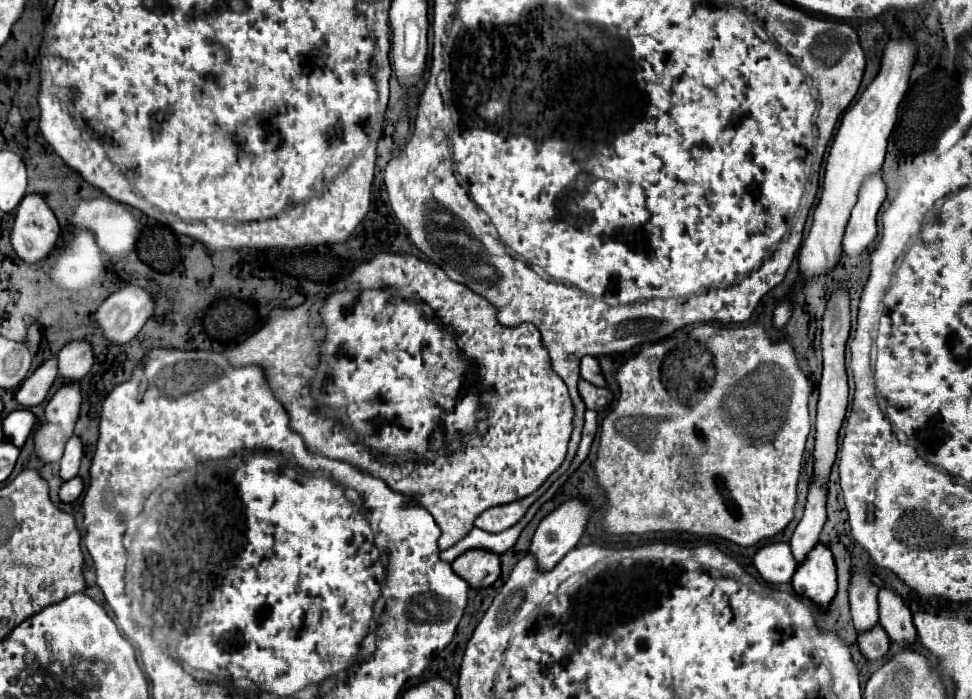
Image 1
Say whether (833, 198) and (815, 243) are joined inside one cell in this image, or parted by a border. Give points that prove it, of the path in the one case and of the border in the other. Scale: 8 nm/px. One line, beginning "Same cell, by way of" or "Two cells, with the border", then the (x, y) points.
Same cell, by way of (826, 238)

